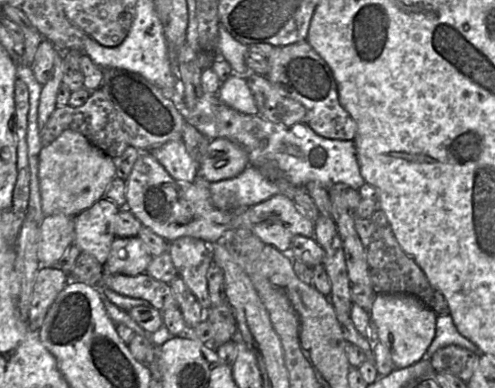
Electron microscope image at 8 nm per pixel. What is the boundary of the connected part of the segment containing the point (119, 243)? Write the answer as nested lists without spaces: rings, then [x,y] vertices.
[[[116,237],[111,245],[108,259],[103,265],[104,274],[137,276],[146,272],[152,258],[140,238]]]

